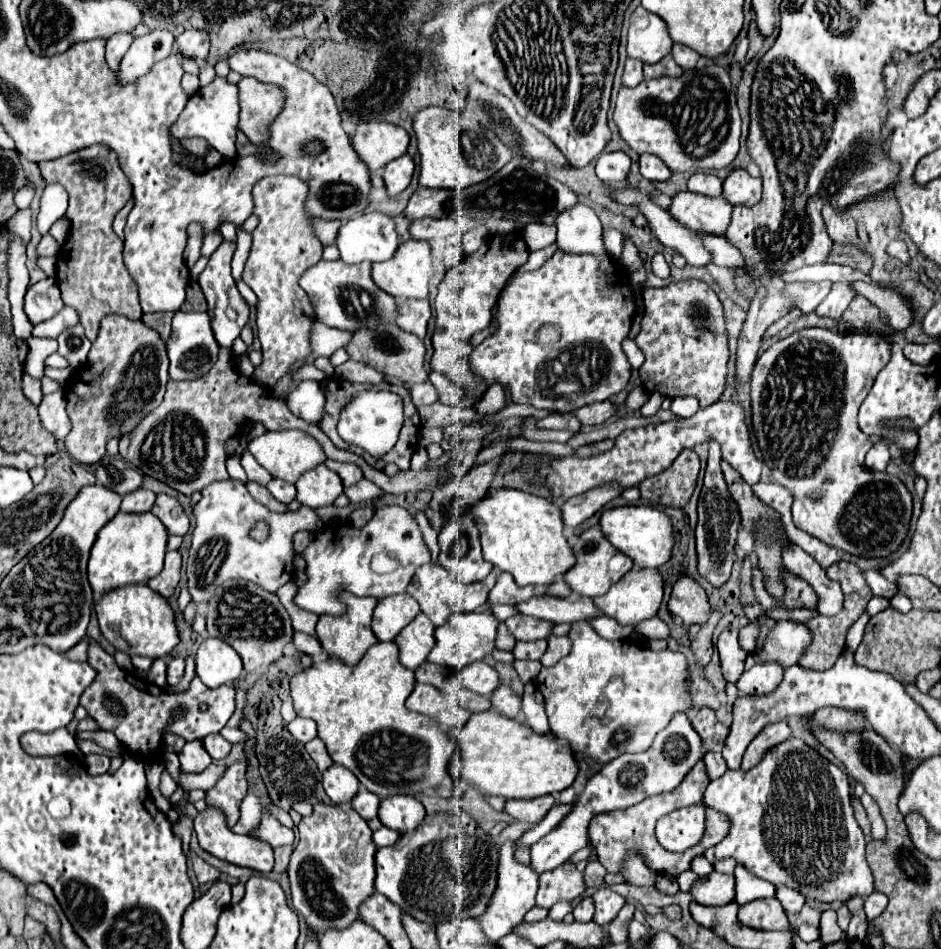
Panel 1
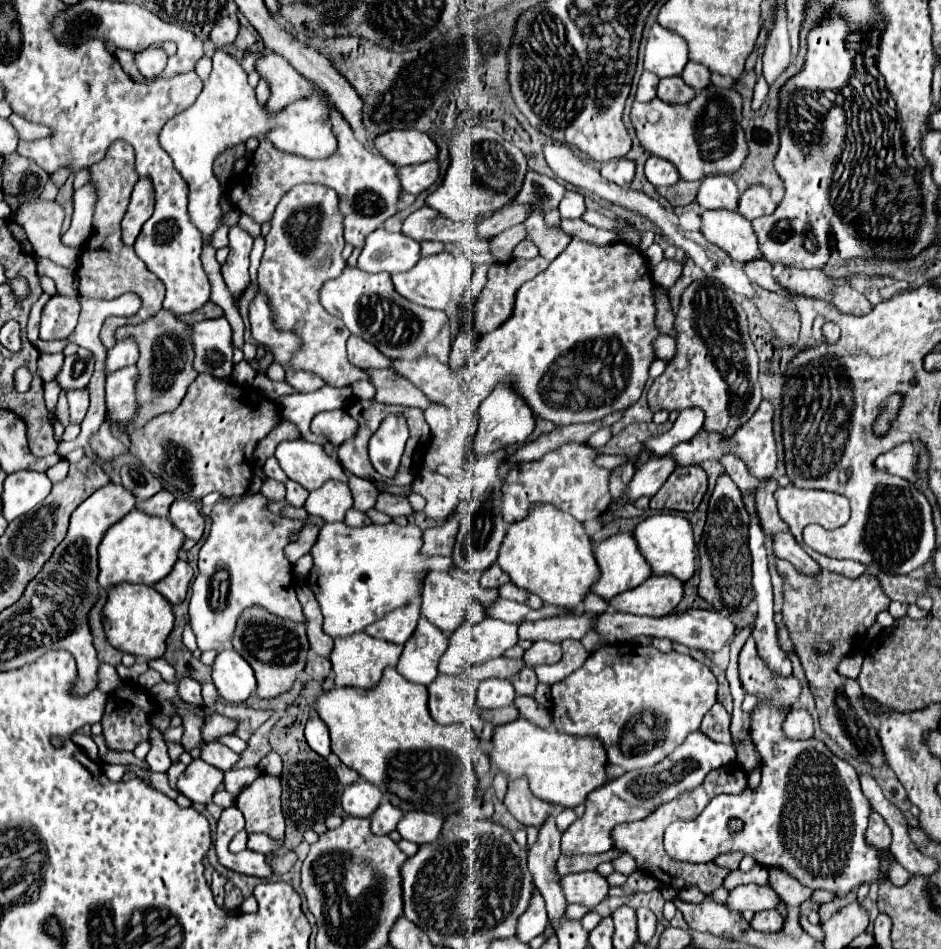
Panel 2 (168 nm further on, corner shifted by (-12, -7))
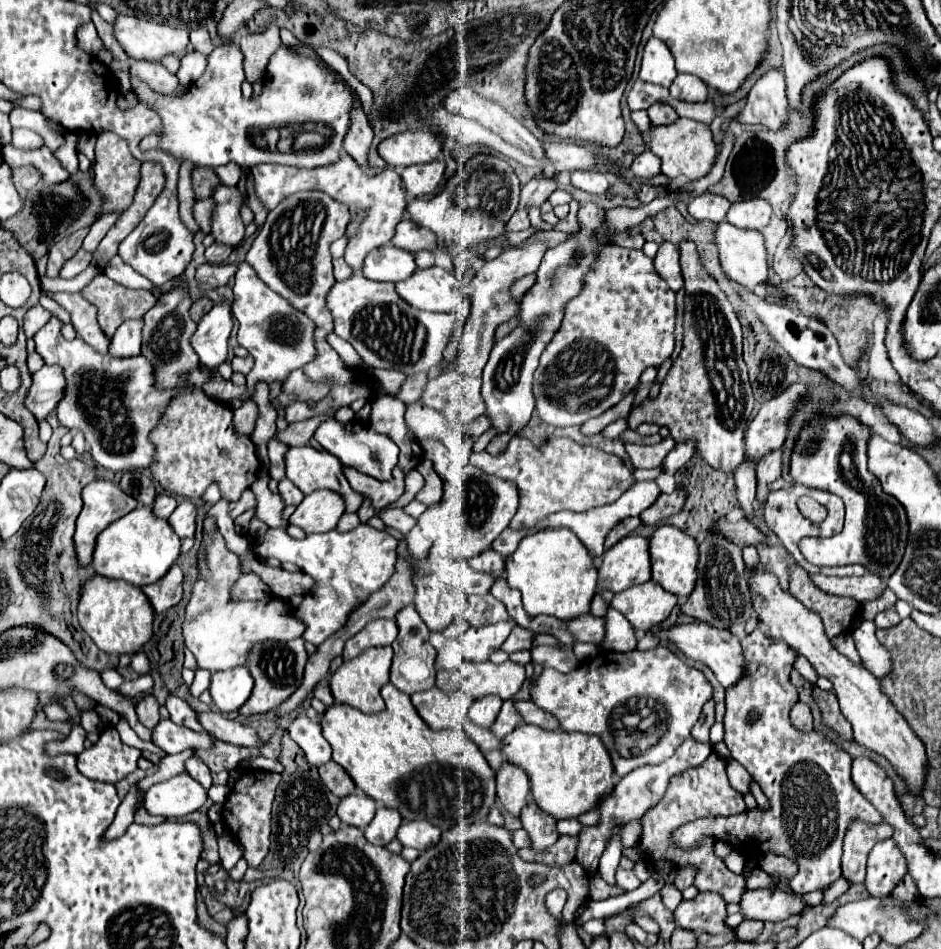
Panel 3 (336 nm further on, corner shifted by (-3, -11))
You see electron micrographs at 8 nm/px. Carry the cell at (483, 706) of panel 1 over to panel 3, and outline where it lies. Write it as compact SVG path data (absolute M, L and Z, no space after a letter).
M505 700L501 712L499 712L497 720L495 720L495 724L491 726L491 732L493 732L497 738L503 738L503 736L507 736L509 732L513 732L521 722L523 722L523 718L521 718L519 712L515 710L513 700Z

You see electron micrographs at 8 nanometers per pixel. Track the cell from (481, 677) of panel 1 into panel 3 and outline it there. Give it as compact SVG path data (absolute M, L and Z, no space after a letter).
M487 696L487 698L475 700L473 706L469 708L471 722L481 728L489 728L495 722L495 716L499 714L501 704L503 704L503 700L499 696Z

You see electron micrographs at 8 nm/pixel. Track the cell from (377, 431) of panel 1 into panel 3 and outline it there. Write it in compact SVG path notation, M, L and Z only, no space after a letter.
M327 420L317 428L315 440L327 452L337 456L343 462L343 466L355 468L355 470L359 470L359 472L363 472L363 474L367 474L367 476L371 476L375 480L391 480L391 470L397 464L399 448L391 438L375 432L373 428L369 428L365 424L359 424L359 422L341 424L337 420Z

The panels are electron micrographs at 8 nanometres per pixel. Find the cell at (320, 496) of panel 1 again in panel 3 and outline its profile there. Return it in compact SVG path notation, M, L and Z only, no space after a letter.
M315 490L305 496L305 500L291 514L289 522L303 528L307 534L329 532L337 526L341 514L345 512L343 498L333 490Z

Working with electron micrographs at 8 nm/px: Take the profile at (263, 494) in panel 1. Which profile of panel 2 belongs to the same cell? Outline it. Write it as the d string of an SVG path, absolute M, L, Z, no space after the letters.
M266 480L264 484L262 484L262 496L266 496L268 500L282 500L284 498L284 484L280 484L280 482L274 482L274 480Z

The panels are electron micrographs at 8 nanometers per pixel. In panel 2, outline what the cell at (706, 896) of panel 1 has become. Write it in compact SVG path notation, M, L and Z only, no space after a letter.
M746 884L746 886L736 886L734 890L728 892L726 906L728 910L734 912L762 912L776 908L778 904L778 894L770 886L758 886L758 884Z

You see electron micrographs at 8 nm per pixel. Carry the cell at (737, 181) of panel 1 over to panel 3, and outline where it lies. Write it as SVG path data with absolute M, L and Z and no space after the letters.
M761 198L741 200L731 204L727 212L727 222L731 222L737 228L749 228L749 230L763 230L773 216L771 204Z

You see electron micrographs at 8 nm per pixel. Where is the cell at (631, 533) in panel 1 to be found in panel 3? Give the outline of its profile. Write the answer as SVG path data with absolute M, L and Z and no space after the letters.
M661 526L655 530L651 542L651 564L653 564L653 580L661 584L667 592L675 596L689 596L695 588L697 580L697 562L699 562L699 548L697 540L679 528Z

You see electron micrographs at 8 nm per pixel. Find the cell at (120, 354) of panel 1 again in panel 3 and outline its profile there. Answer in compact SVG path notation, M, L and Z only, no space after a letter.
M183 282L169 292L165 292L157 304L145 314L143 326L143 354L153 362L159 388L175 388L181 384L185 374L199 364L199 356L191 348L191 336L197 328L197 322L191 320L189 308L193 300L189 296L189 286Z

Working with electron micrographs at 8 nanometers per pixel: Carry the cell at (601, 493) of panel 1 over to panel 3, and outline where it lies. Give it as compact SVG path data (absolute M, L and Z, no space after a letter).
M683 440L683 442L679 442L667 454L667 458L663 460L663 470L669 472L669 474L675 474L681 466L685 466L691 460L693 454L695 454L695 440Z

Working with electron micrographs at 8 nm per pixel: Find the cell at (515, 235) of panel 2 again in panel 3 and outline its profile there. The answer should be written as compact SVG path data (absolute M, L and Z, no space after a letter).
M521 208L513 214L513 218L507 222L507 230L509 232L517 232L517 230L525 230L529 228L529 216L527 216L527 210Z

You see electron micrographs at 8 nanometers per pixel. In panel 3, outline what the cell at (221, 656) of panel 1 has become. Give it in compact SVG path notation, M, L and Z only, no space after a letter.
M245 666L225 672L215 672L211 676L209 692L213 696L215 706L223 714L239 710L249 700L251 690L253 690L253 676Z

